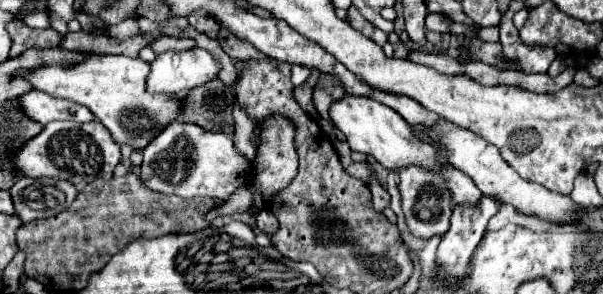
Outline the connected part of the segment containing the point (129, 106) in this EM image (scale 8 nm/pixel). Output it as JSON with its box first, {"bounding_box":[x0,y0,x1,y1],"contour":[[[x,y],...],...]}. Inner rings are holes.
{"bounding_box":[16,55,180,149],"contour":[[[86,55],[84,61],[72,65],[50,63],[32,71],[20,71],[16,77],[26,79],[32,89],[50,93],[56,99],[70,99],[88,107],[102,125],[112,131],[118,145],[130,145],[132,149],[144,149],[160,129],[178,119],[180,99],[176,95],[150,95],[146,93],[146,75],[150,65],[142,59],[126,55]]]}

